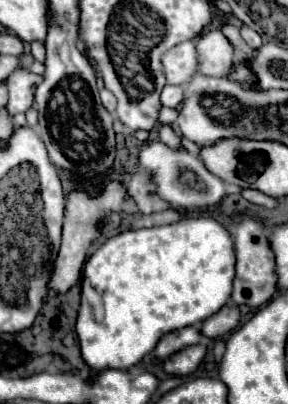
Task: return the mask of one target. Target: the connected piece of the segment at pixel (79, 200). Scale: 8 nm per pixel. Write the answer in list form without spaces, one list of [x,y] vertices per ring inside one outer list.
[[[111,181],[99,195],[89,195],[85,191],[73,191],[67,199],[65,207],[65,223],[63,223],[63,237],[59,255],[55,259],[55,267],[49,279],[49,291],[53,295],[67,293],[81,277],[81,269],[87,257],[87,251],[93,243],[93,239],[99,237],[99,219],[103,219],[109,211],[125,211],[125,213],[137,213],[135,203],[129,199],[125,201],[125,187],[119,181]]]

